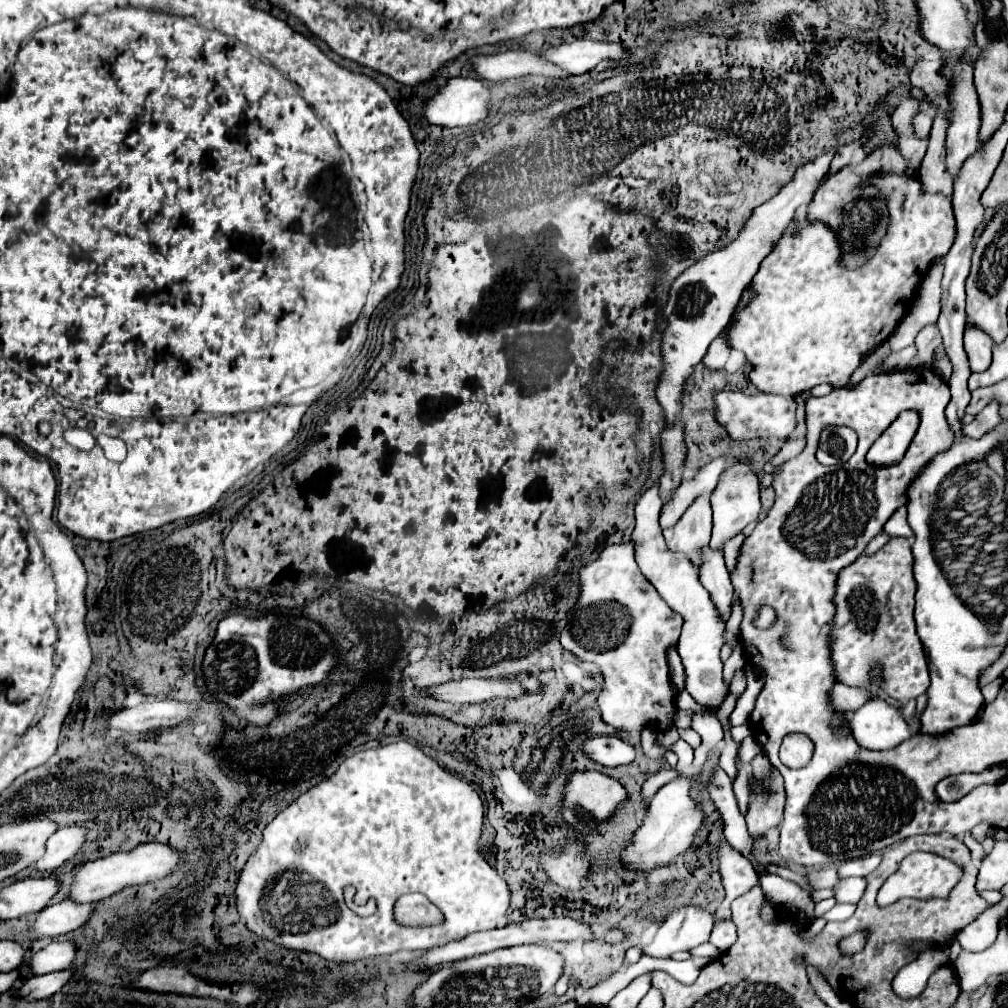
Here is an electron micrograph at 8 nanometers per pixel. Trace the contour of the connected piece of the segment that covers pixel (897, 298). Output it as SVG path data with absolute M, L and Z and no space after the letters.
M881 171L877 173L875 177L871 177L867 183L863 183L863 187L875 187L879 191L879 195L885 199L887 203L887 211L889 211L889 229L887 229L887 235L883 237L883 243L879 243L879 247L875 249L875 255L871 259L867 259L867 263L863 263L863 267L857 267L857 269L847 269L843 265L839 265L839 255L843 253L841 251L841 241L837 239L835 231L831 231L831 227L827 227L823 221L809 221L807 215L801 217L797 215L793 219L793 225L787 227L787 231L781 235L781 239L775 243L775 247L771 249L771 253L761 261L759 265L759 271L755 273L755 279L749 283L749 289L753 291L753 297L747 305L743 305L739 311L735 309L733 317L731 317L731 323L727 325L727 335L725 335L725 341L731 349L737 349L741 351L747 361L751 363L751 383L761 391L761 393L775 393L775 395L785 395L785 397L795 397L803 391L809 391L813 389L815 385L821 385L821 383L829 383L833 385L833 389L841 389L849 383L853 371L861 365L863 357L867 355L867 351L871 351L873 347L885 343L889 339L889 335L895 331L897 323L905 317L905 313L911 309L911 303L915 299L915 291L917 291L917 285L923 281L923 277L927 275L929 267L933 265L933 261L937 257L943 257L947 255L947 251L951 249L953 241L955 241L955 235L957 235L957 229L955 229L955 215L953 215L953 205L951 205L951 199L945 197L945 195L927 195L923 191L923 185L917 177L907 177L907 175L895 175L895 173L887 173L887 171Z

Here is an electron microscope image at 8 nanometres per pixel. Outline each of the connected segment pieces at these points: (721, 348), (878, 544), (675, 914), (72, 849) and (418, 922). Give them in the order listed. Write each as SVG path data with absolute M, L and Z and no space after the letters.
M721 335L711 343L711 347L709 347L709 351L707 351L707 355L703 357L703 367L705 369L711 369L711 371L719 371L719 369L723 369L725 367L725 361L727 361L727 357L729 357L729 347L725 345L725 341L721 339Z
M881 532L876 537L874 537L870 541L870 543L867 545L867 548L865 550L865 554L866 555L873 555L873 553L876 553L879 549L881 549L881 547L883 547L883 545L885 545L887 543L889 538L890 537L886 533Z
M681 905L673 909L659 927L653 943L643 947L643 953L669 957L675 951L689 951L709 939L711 913L699 905Z
M71 825L71 827L63 827L55 831L55 835L51 835L51 839L47 841L47 851L43 859L31 865L31 869L35 871L57 869L81 849L83 839L85 839L85 827L79 827L79 825Z
M403 895L395 903L395 921L405 927L433 927L443 923L443 913L425 895Z

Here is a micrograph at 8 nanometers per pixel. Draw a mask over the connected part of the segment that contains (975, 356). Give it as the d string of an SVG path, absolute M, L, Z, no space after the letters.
M967 327L963 343L965 343L967 359L969 359L969 369L973 373L987 371L987 367L991 365L991 347L993 347L993 341L981 329Z

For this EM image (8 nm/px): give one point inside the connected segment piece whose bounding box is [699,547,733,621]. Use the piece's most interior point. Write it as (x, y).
(713, 574)

